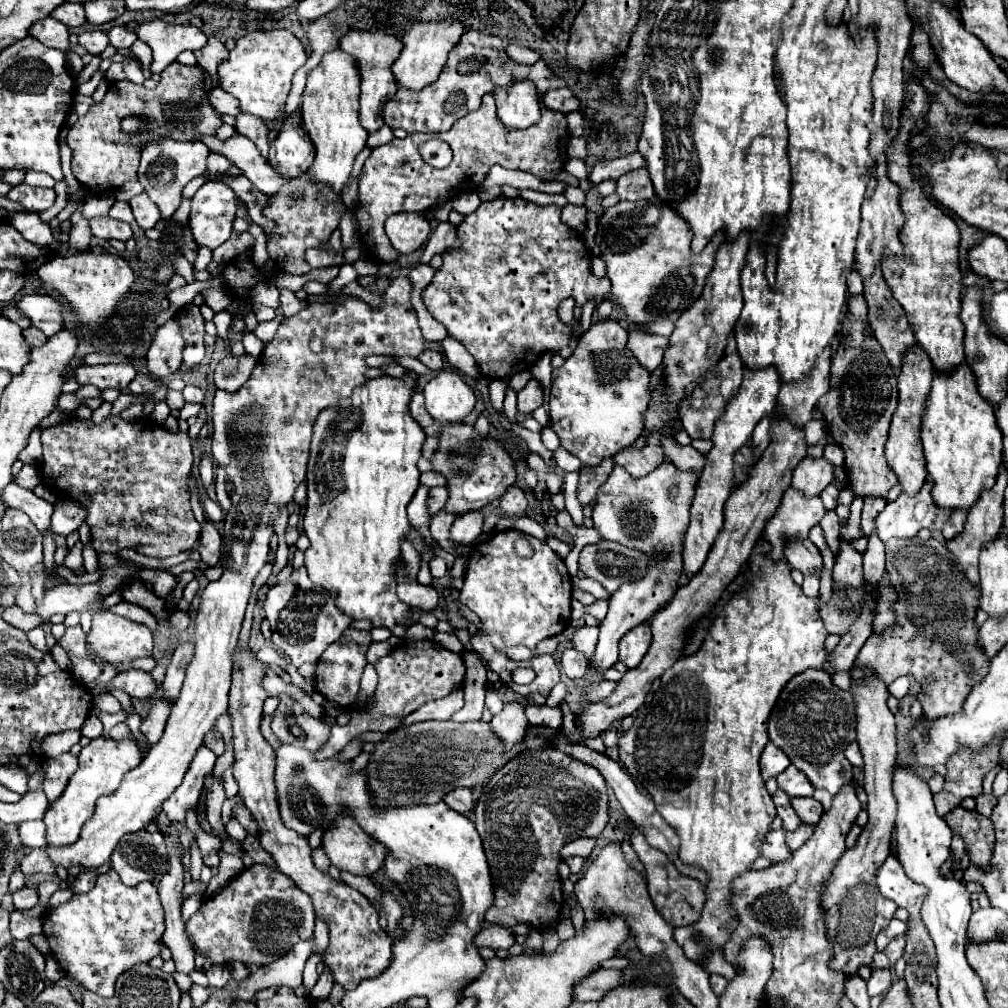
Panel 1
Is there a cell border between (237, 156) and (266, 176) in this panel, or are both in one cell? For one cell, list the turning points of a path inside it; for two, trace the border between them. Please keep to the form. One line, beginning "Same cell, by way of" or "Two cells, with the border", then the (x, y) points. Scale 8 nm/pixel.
Same cell, by way of (251, 168)

